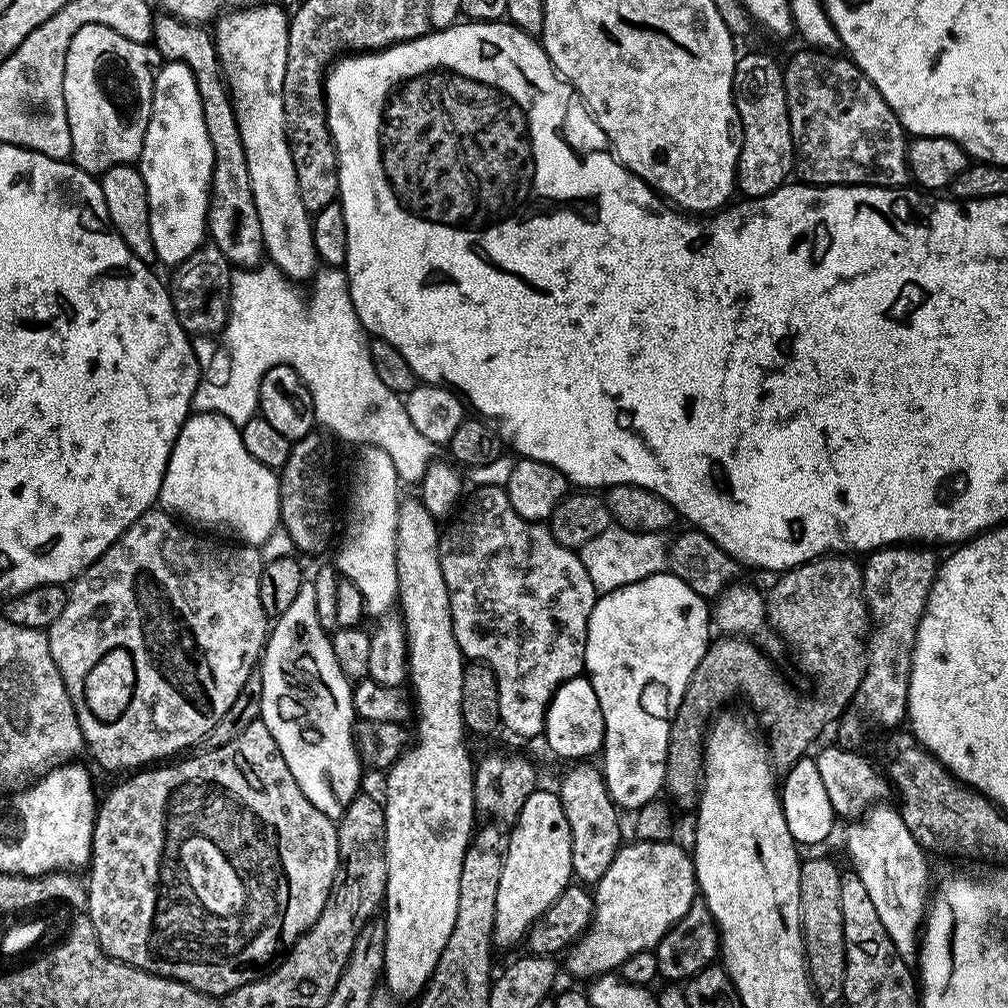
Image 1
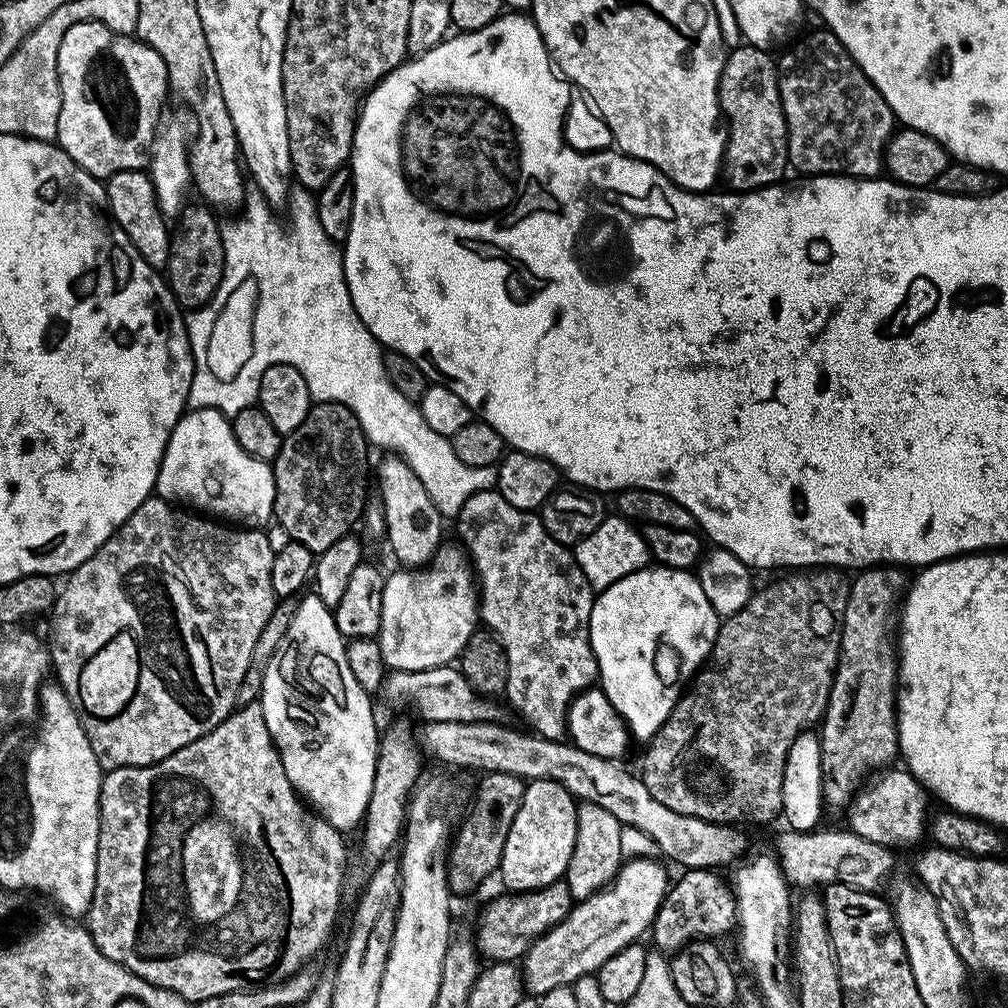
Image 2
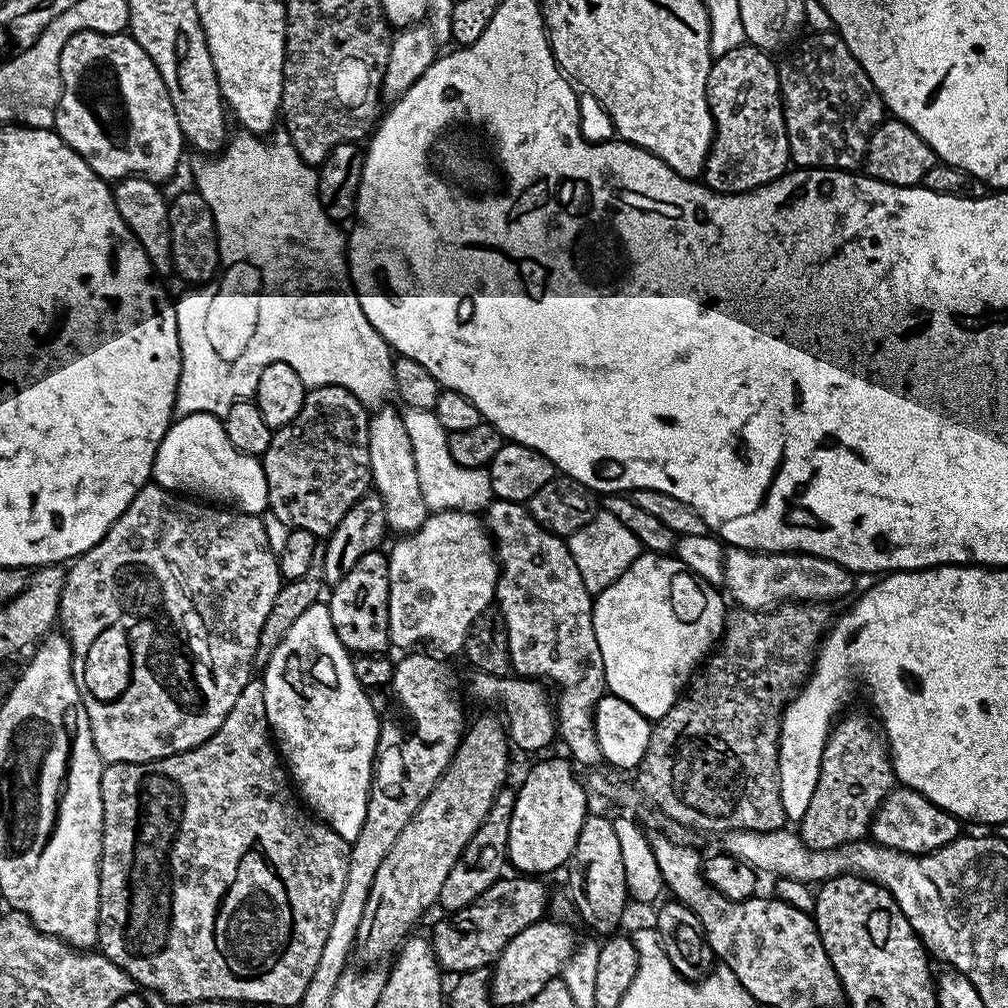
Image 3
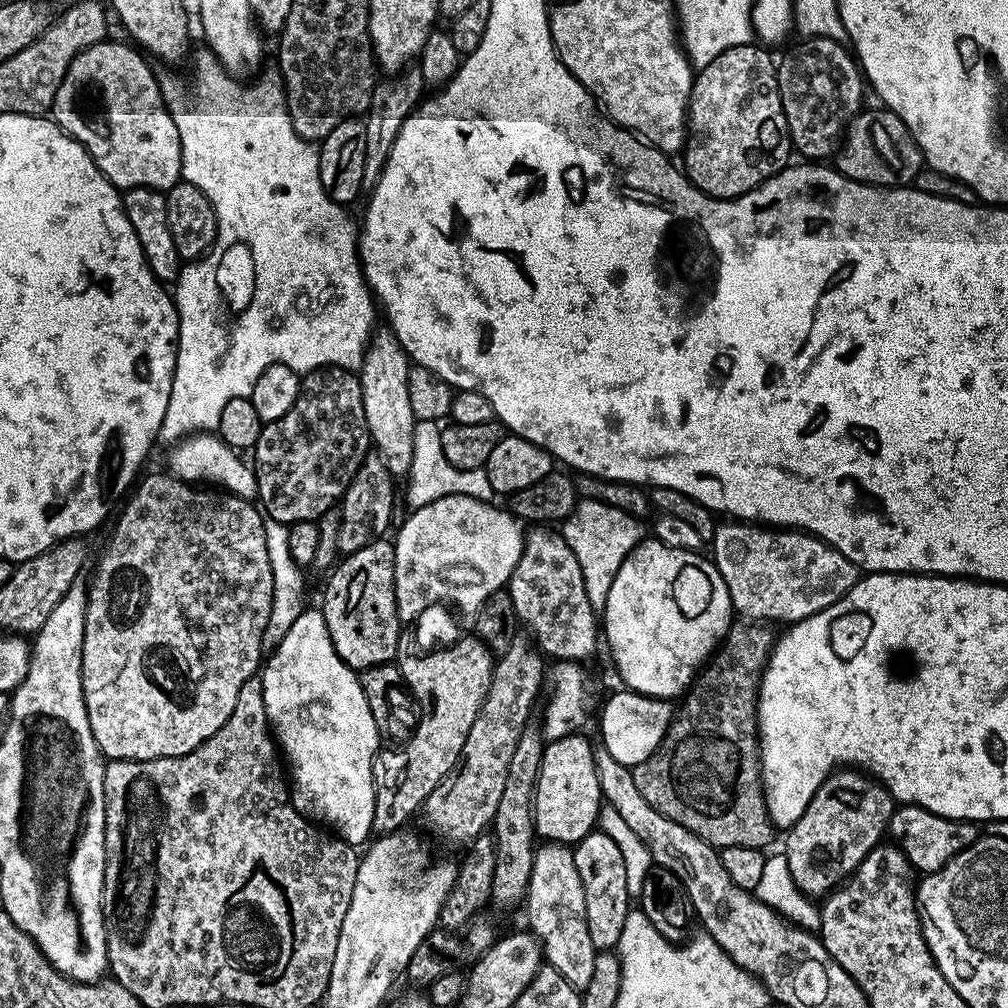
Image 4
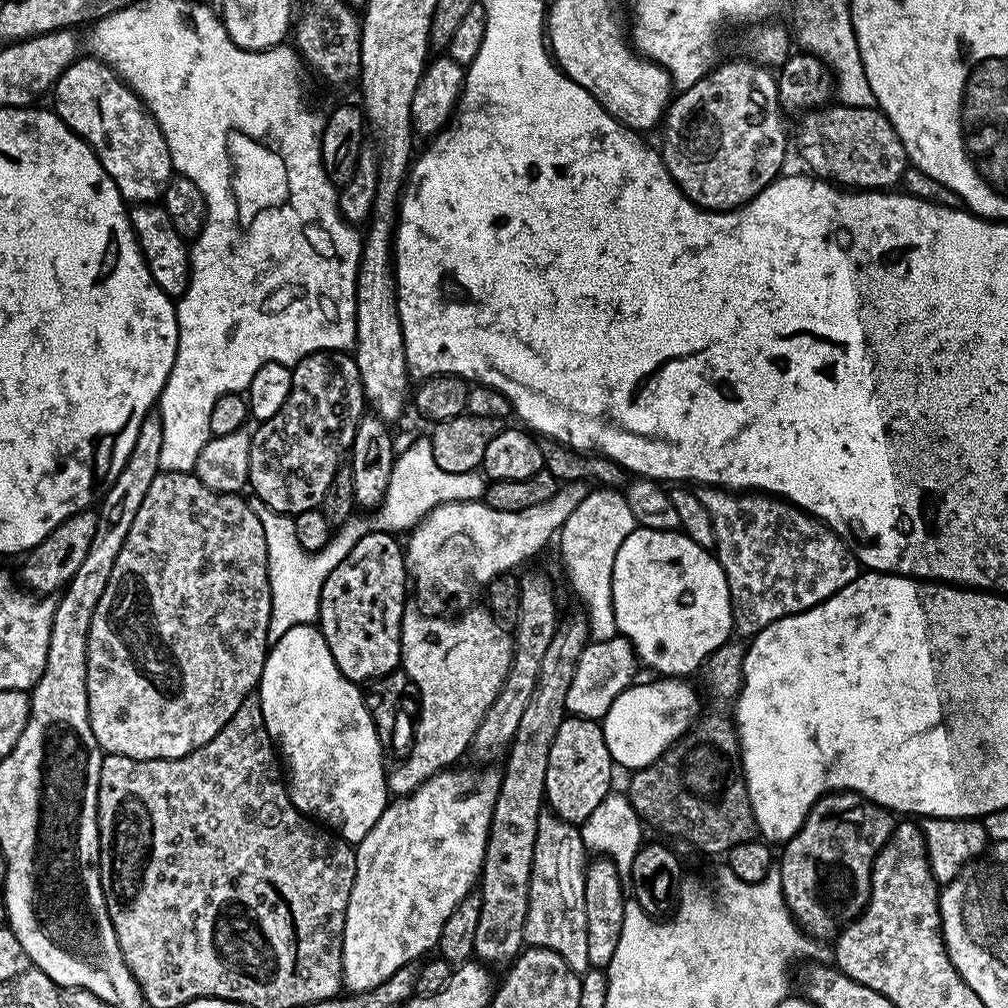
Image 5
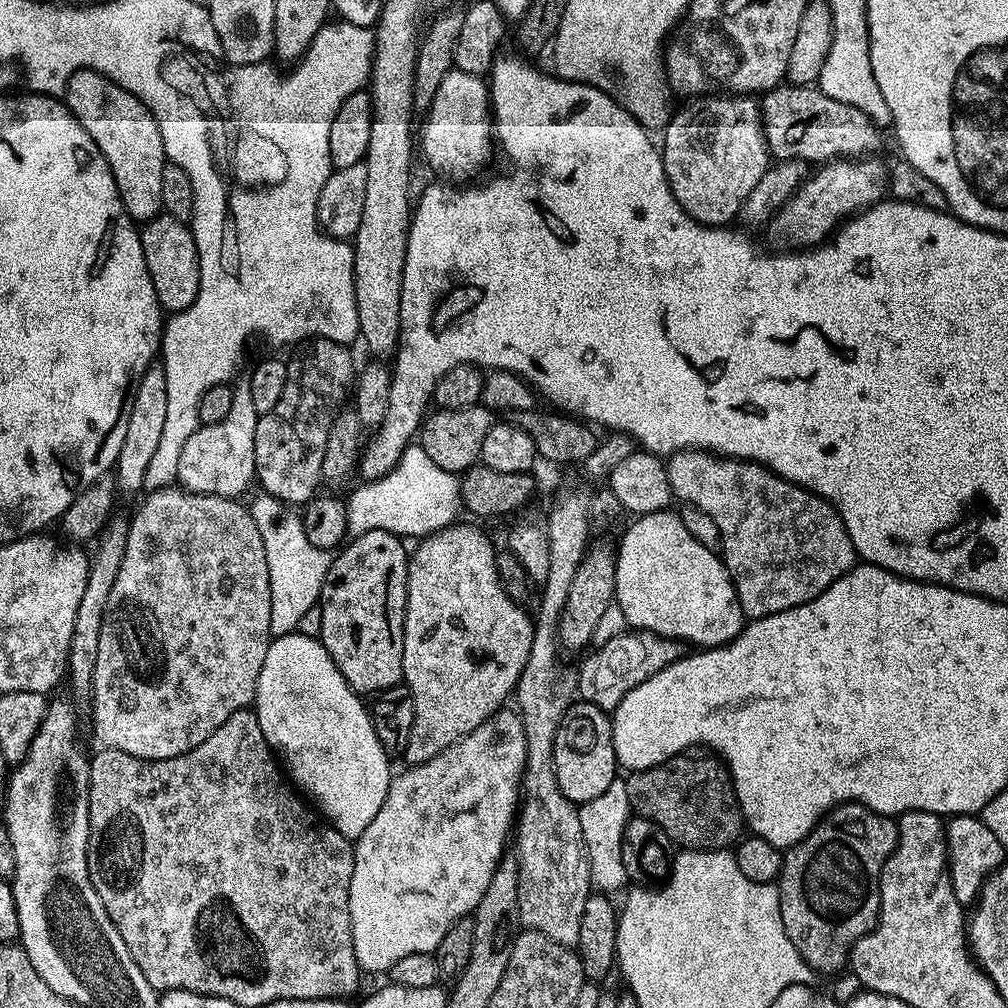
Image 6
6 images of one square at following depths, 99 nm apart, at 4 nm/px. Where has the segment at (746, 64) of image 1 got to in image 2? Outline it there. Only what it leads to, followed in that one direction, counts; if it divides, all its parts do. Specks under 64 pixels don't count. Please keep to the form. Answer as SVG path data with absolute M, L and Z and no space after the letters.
M736 46L724 57L720 110L726 121L722 180L731 191L753 192L781 179L789 167L788 132L780 101L778 64L763 48Z

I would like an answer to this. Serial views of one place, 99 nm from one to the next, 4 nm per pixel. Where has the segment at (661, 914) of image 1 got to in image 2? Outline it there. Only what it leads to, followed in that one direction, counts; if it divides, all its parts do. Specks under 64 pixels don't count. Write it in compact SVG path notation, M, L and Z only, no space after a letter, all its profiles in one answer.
M625 859L612 883L590 898L573 903L570 914L558 926L542 934L522 957L524 987L533 997L555 988L567 988L578 978L596 974L608 958L627 944L635 944L652 927L670 887L670 876L659 859Z

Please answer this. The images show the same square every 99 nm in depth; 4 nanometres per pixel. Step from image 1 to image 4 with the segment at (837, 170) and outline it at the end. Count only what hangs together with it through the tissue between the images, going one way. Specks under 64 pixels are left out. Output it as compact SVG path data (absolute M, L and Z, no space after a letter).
M813 36L799 42L801 44L793 52L786 53L778 60L776 81L782 98L782 110L786 114L789 141L793 149L797 149L803 159L824 160L824 157L833 155L845 126L861 111L866 100L866 81L855 55L841 41Z

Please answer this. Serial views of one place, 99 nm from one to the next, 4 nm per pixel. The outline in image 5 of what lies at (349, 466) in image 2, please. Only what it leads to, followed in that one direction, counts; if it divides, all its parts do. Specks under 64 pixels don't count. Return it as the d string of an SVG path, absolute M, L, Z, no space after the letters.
M315 352L306 358L302 358L297 364L291 365L292 381L290 382L290 394L286 402L282 402L282 410L274 414L274 418L259 421L258 427L252 432L252 445L250 446L250 470L248 471L248 484L252 488L252 496L260 500L270 510L283 512L286 516L295 517L302 514L302 510L320 508L327 496L331 482L334 480L335 472L341 464L345 463L346 453L351 449L354 442L354 434L358 430L360 420L366 415L366 401L364 399L364 383L360 377L360 371L356 365L355 355L348 352Z

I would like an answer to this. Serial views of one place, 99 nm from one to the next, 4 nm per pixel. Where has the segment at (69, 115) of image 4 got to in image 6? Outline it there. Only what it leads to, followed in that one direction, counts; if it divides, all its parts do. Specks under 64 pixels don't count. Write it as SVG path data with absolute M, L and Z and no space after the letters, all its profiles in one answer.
M83 68L73 74L64 88L63 103L78 118L85 130L94 138L98 150L106 158L110 170L114 174L114 182L118 186L118 194L122 198L124 208L136 222L155 220L162 212L162 170L166 163L164 155L164 143L162 134L154 122L154 118L148 113L148 107L136 96L132 96L124 88L119 88L113 80L106 79L100 72L92 72L89 68Z

